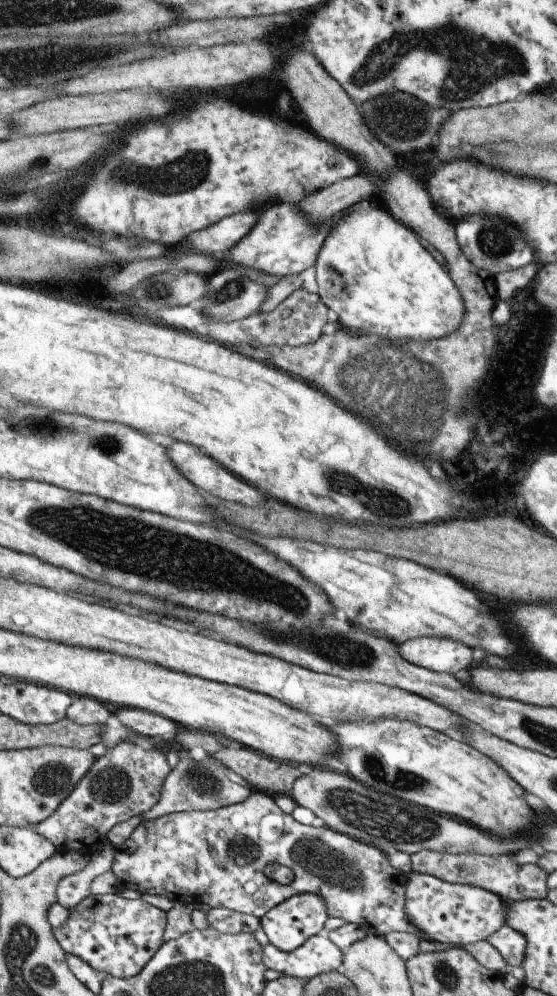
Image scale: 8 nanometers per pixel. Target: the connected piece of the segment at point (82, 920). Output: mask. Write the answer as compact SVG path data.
M116 892L97 896L89 894L75 908L68 909L68 920L60 927L54 928L54 933L69 955L75 955L87 961L102 975L110 974L118 979L128 979L139 975L163 946L166 941L164 934L167 926L167 912L141 899L123 898Z

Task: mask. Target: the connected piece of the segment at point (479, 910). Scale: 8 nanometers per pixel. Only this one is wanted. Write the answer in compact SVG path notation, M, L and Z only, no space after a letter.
M413 870L406 874L405 908L413 926L423 932L422 938L453 946L467 946L475 941L487 940L499 927L505 926L504 914L508 902L492 892L471 885L448 883L434 876Z

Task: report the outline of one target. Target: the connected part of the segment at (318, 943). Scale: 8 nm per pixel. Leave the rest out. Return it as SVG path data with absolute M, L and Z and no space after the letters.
M327 933L312 936L295 951L285 952L277 948L273 943L264 947L264 961L268 968L298 979L310 980L316 976L343 969L345 953L333 942Z

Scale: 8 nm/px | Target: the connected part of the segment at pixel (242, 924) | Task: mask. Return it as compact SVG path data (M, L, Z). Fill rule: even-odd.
M225 907L210 908L208 910L210 927L215 927L222 933L252 933L262 926L262 919L253 915L246 915L239 911L232 911Z

